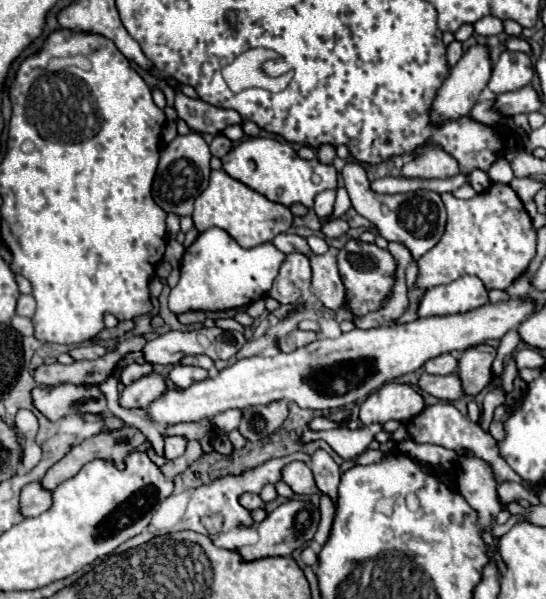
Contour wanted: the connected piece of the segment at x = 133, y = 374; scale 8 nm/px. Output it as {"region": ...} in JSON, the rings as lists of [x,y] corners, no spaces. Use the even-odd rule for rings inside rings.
{"region":[[[144,362],[144,364],[128,364],[124,370],[122,370],[122,382],[124,384],[130,384],[146,374],[152,374],[152,364]]]}

